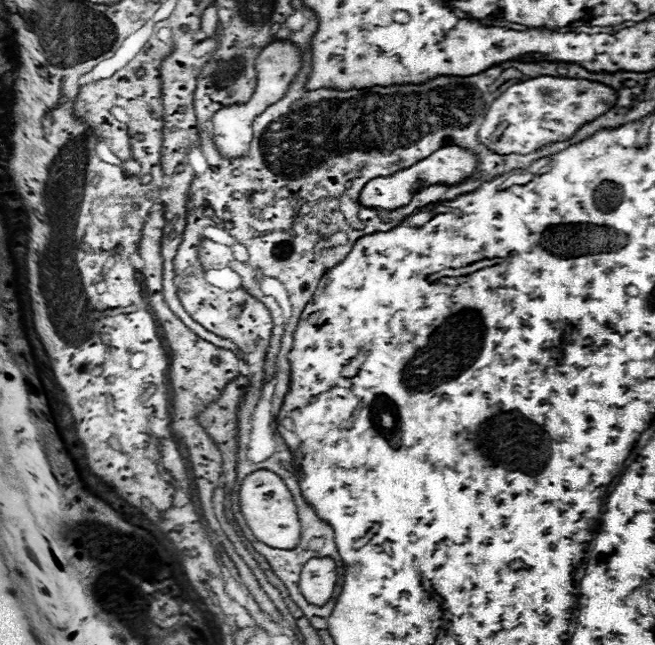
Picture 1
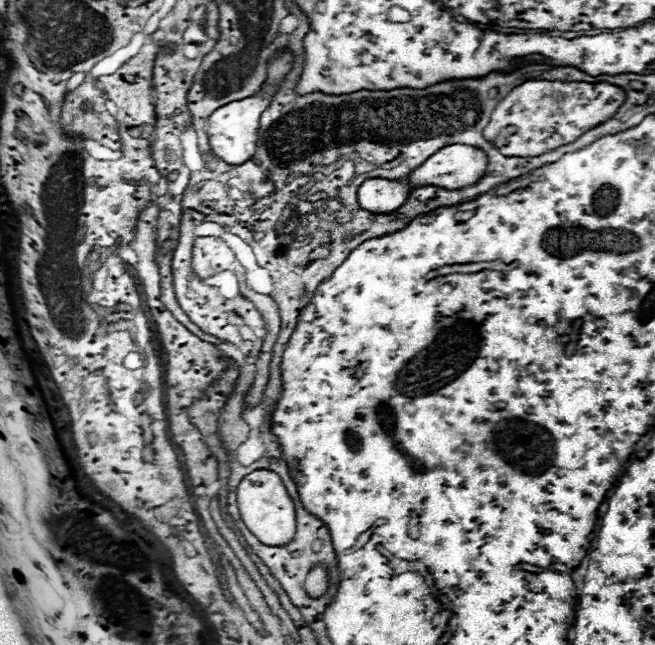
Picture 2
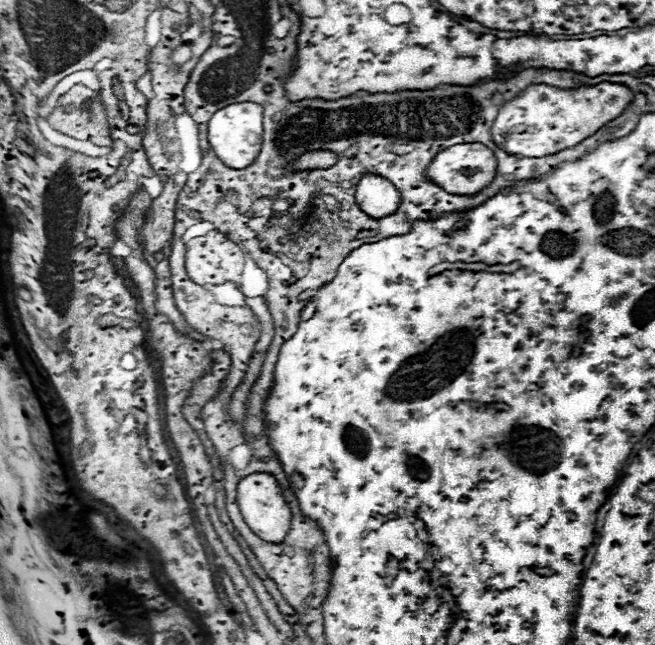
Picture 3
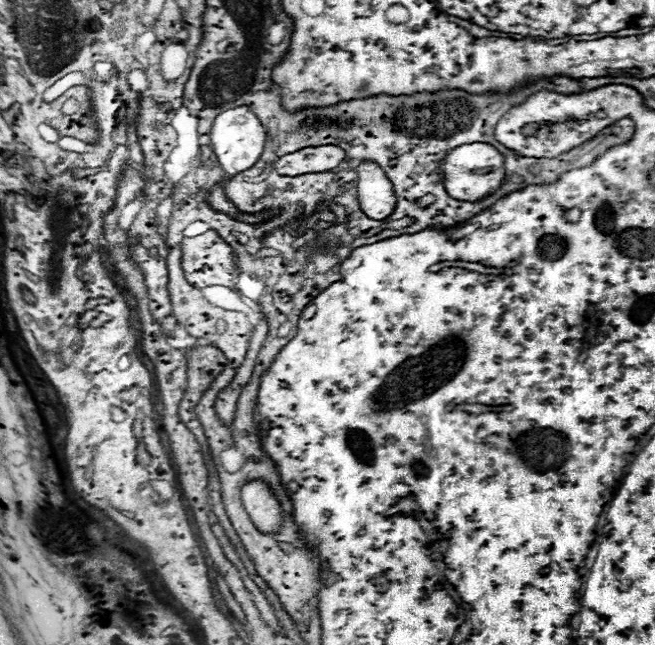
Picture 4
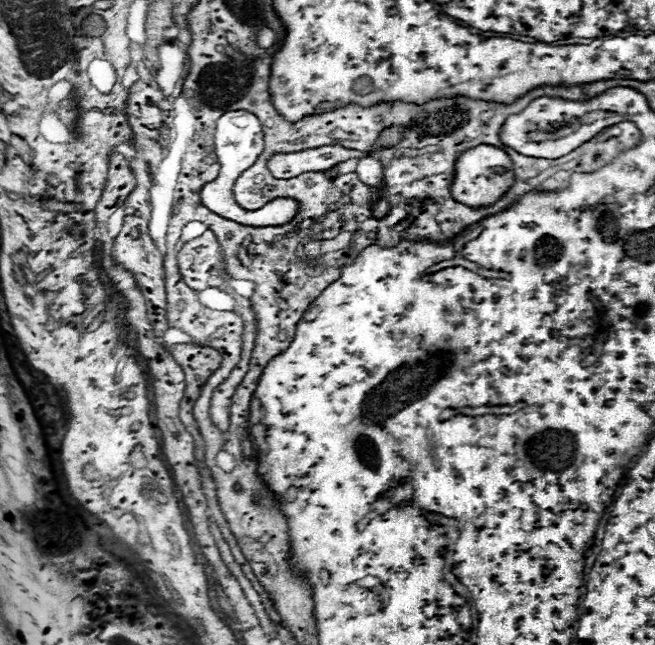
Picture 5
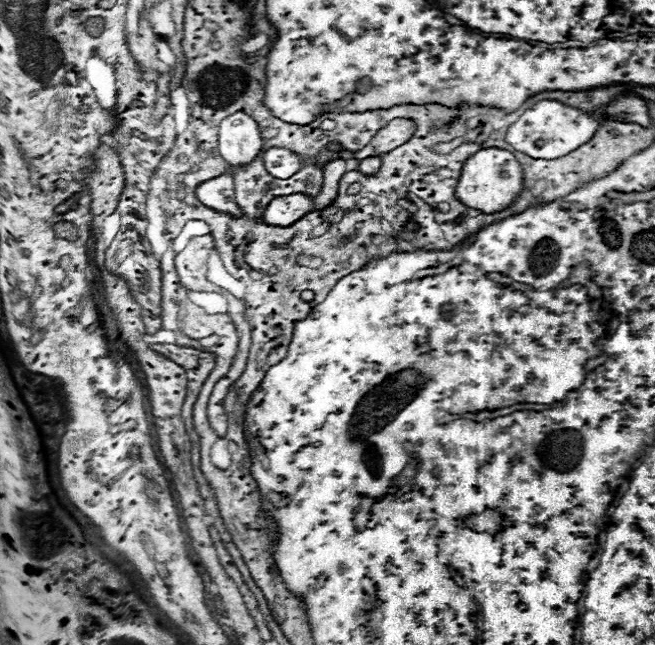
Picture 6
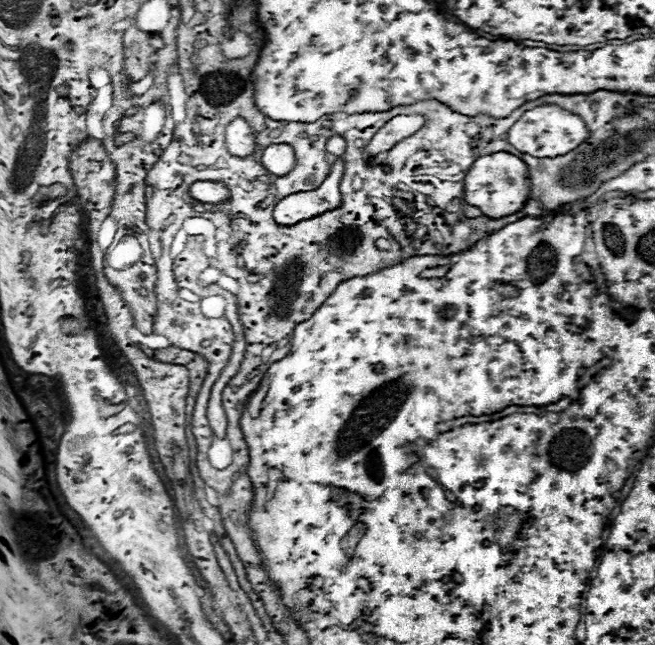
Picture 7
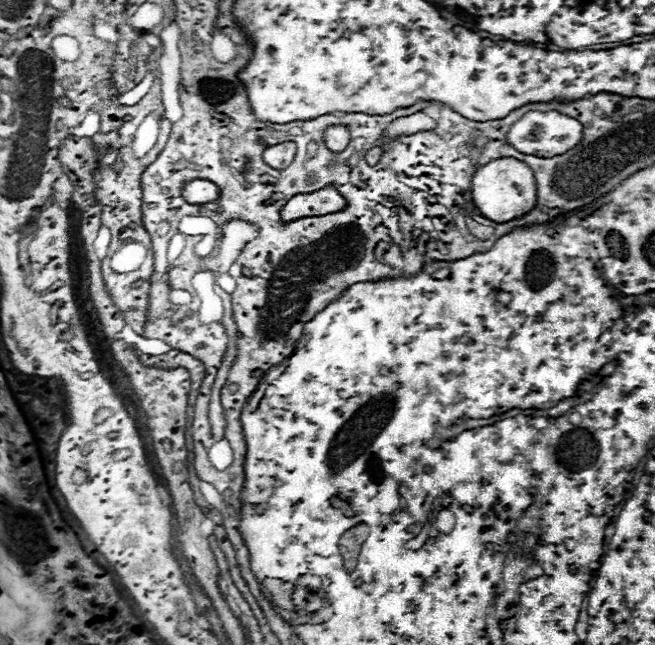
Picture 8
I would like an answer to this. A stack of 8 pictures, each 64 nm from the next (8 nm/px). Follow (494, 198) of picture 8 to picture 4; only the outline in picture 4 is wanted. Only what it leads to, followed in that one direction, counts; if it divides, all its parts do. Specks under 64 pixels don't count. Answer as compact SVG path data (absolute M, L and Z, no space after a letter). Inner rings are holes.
M482 142L464 144L464 146L458 146L458 148L450 150L442 158L438 170L444 176L444 188L450 196L454 196L456 200L480 200L482 196L494 192L502 184L504 158L490 144L482 144Z

